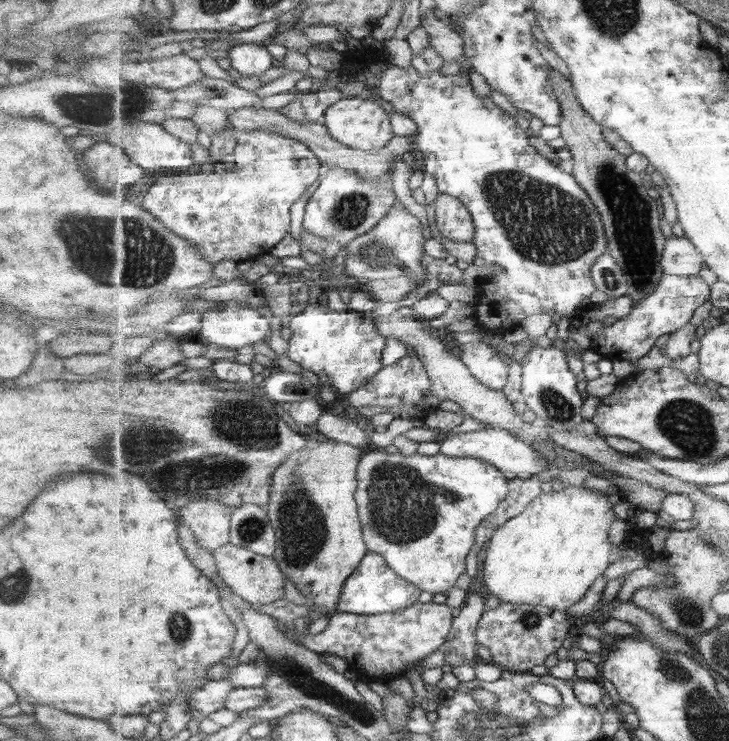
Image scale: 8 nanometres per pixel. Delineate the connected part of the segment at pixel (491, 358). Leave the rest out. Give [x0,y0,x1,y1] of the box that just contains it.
[460,340,509,391]

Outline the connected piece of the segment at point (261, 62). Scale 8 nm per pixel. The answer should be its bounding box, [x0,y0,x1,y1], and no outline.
[229,43,277,76]

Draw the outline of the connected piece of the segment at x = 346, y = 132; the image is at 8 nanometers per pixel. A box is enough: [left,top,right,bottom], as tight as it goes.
[323,96,396,151]

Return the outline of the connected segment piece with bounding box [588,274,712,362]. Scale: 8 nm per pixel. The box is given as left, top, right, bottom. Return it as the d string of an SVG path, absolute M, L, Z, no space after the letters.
M664 274L657 288L633 305L630 313L612 325L603 326L595 335L591 335L588 349L599 352L611 360L621 359L637 362L651 352L657 340L665 334L671 335L689 324L695 316L695 310L712 299L712 286L697 276L675 276Z

